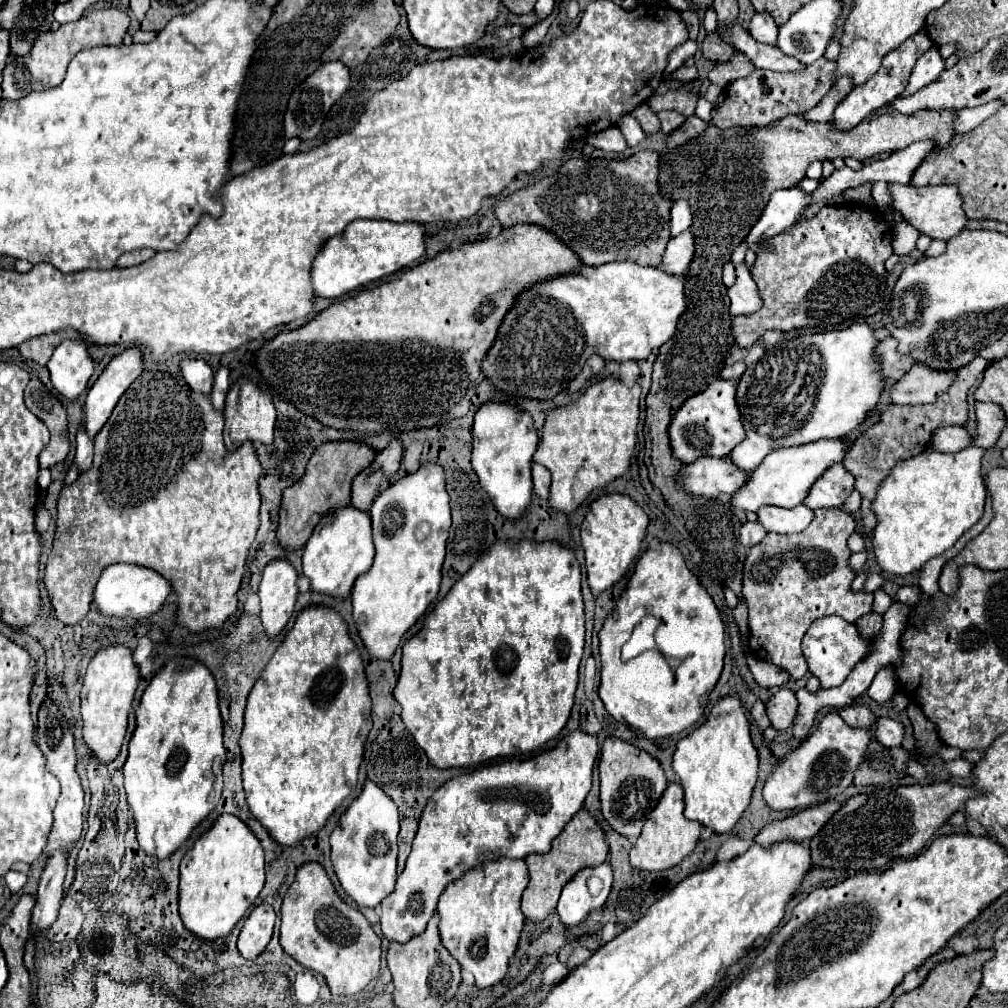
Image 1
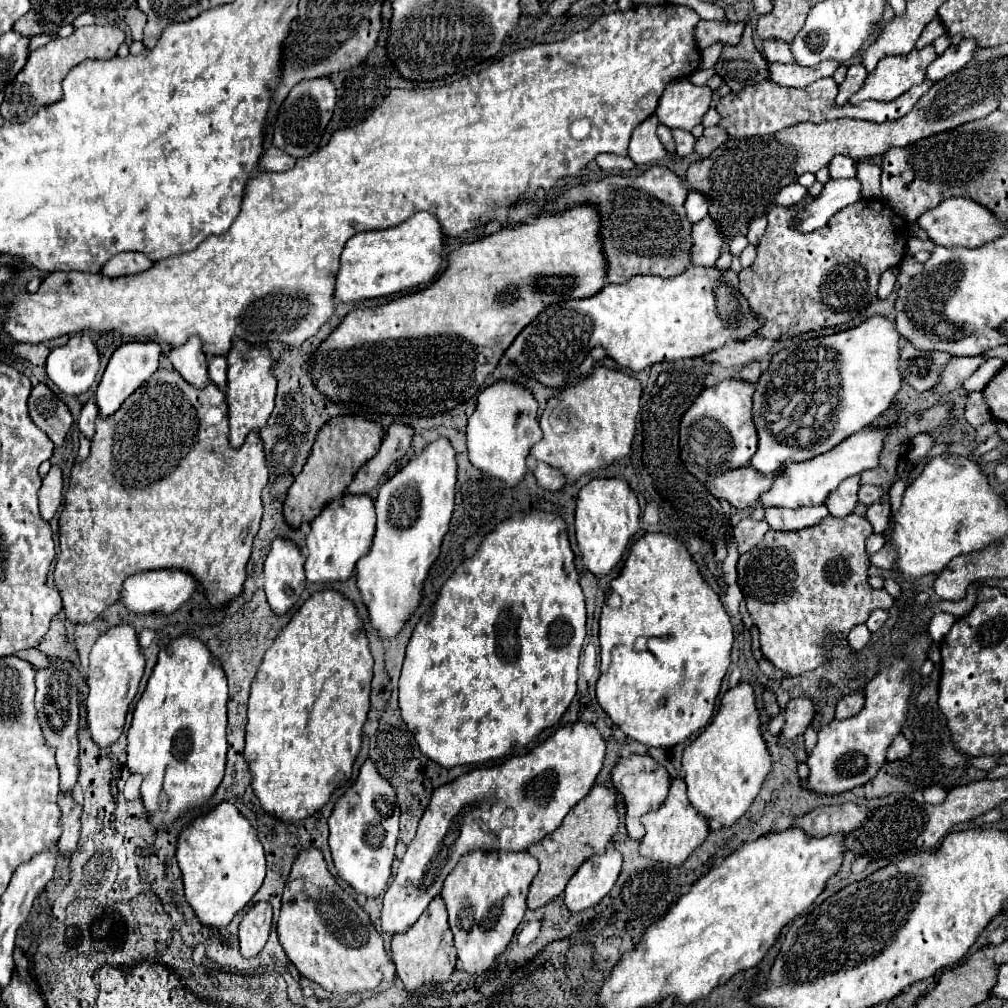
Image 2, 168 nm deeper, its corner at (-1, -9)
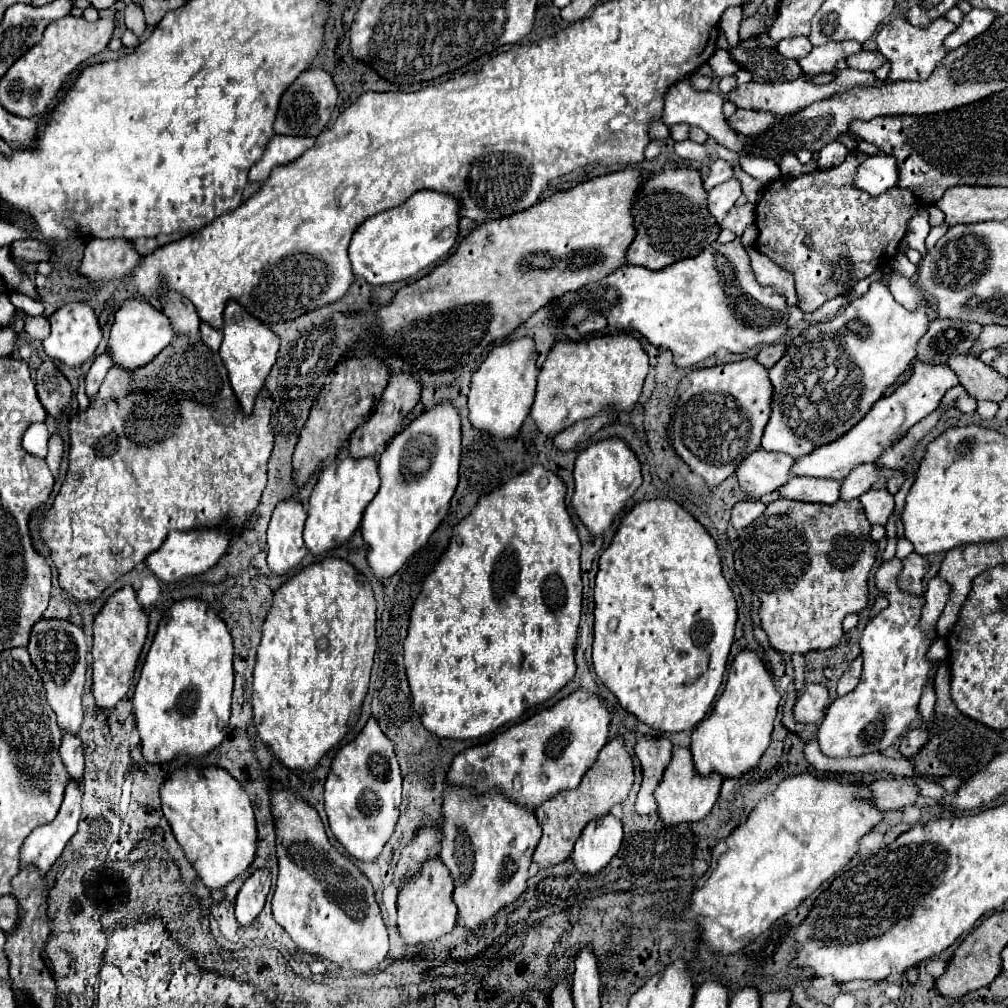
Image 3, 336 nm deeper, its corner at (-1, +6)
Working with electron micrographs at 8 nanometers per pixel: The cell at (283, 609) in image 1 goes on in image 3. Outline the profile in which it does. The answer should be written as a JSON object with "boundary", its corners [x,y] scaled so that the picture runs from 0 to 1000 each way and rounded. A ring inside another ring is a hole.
{"boundary":[[[291,494],[273,502],[265,524],[265,560],[273,571],[289,569],[303,554],[303,514],[303,504]]]}

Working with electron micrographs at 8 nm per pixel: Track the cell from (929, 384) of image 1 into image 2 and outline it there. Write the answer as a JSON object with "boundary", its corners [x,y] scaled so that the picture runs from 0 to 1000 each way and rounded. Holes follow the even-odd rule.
{"boundary":[[[971,352],[971,354],[947,354],[939,362],[939,368],[936,368],[936,380],[932,380],[932,384],[928,384],[926,388],[930,392],[939,392],[941,388],[953,384],[953,380],[959,374],[963,374],[975,358],[977,358],[975,352]]]}

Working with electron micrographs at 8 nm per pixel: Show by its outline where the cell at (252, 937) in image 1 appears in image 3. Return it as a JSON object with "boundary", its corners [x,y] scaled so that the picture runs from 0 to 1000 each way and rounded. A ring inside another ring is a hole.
{"boundary":[[[255,863],[241,875],[241,881],[237,883],[233,893],[233,909],[239,919],[247,919],[259,907],[267,883],[269,883],[267,863]]]}

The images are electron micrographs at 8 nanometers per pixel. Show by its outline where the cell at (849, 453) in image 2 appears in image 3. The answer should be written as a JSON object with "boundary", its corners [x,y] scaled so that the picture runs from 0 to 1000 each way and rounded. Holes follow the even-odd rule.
{"boundary":[[[910,357],[906,373],[896,383],[892,383],[886,391],[876,393],[864,405],[864,409],[860,409],[860,413],[856,413],[856,417],[852,421],[848,421],[844,425],[844,429],[840,429],[840,433],[834,433],[832,437],[818,440],[816,444],[809,446],[801,452],[791,454],[785,464],[785,472],[836,476],[850,460],[868,458],[876,450],[878,444],[892,438],[902,429],[902,425],[908,423],[918,413],[922,413],[932,403],[938,389],[949,381],[951,381],[951,373],[939,361],[924,363],[924,361]]]}

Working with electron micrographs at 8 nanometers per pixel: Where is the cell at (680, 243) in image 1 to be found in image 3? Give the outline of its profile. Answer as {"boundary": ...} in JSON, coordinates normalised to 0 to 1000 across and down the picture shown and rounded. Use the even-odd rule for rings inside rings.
{"boundary":[[[725,177],[701,190],[701,208],[707,212],[713,224],[719,218],[721,210],[729,204],[733,194],[735,194],[735,183],[731,177]]]}

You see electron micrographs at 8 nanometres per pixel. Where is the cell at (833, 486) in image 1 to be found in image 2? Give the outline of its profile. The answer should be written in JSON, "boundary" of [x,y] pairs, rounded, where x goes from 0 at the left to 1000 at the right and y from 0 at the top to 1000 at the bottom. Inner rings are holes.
{"boundary":[[[846,471],[846,473],[838,475],[818,499],[822,509],[826,513],[840,513],[840,511],[844,511],[848,501],[850,501],[850,487],[852,487],[852,471]]]}

